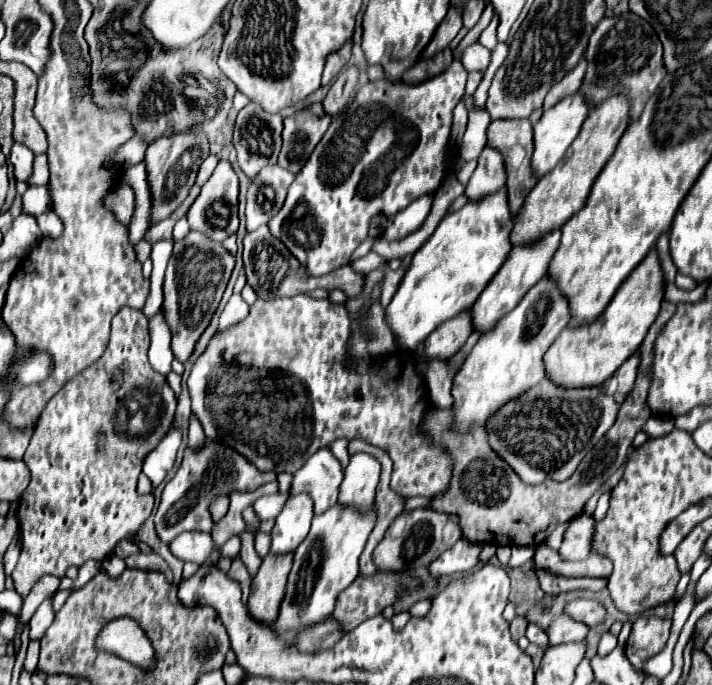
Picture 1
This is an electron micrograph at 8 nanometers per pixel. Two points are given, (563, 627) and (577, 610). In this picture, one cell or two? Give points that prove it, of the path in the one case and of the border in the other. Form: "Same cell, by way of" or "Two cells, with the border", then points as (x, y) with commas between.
Two cells, with the border (564, 615), (572, 618), (573, 621), (583, 622), (586, 626), (589, 626), (591, 629)

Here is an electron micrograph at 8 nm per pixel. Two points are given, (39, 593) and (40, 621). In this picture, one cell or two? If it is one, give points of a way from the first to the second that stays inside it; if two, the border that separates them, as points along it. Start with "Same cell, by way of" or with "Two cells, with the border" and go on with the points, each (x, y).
Two cells, with the border (28, 624), (38, 606), (44, 600), (52, 598)

